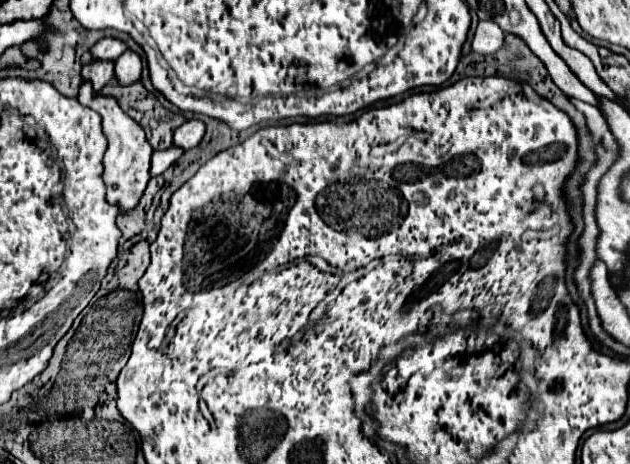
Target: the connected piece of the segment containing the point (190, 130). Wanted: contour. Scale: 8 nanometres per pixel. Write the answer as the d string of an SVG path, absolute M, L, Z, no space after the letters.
M189 120L175 130L173 146L179 146L183 150L191 150L201 142L203 134L205 134L205 124L201 120Z

